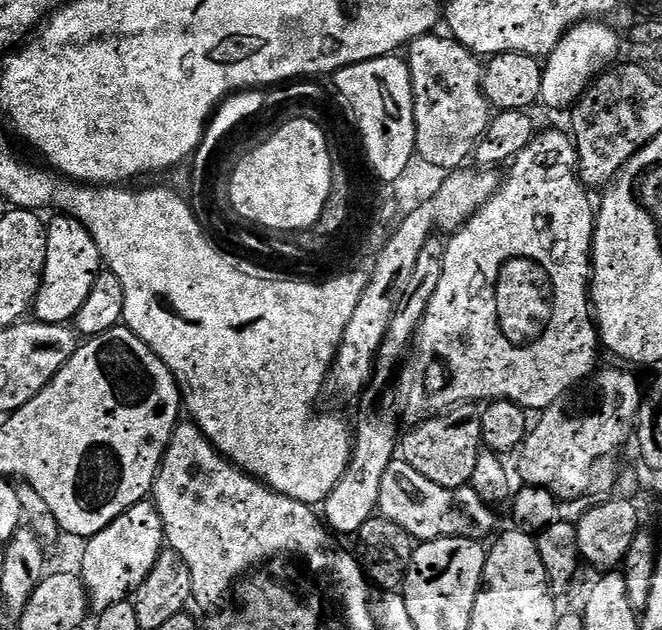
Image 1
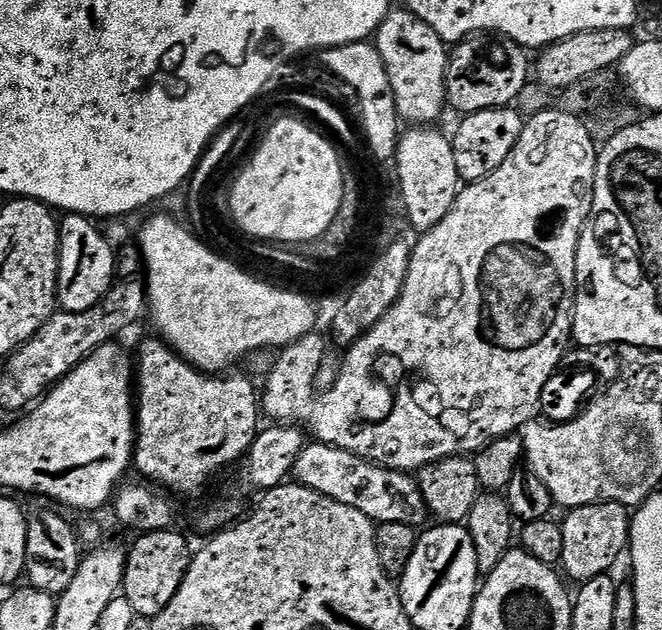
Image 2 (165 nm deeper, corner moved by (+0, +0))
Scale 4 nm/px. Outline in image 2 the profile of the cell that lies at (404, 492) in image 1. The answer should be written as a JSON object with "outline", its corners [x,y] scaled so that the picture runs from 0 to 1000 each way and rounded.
{"outline":[[[468,702],[461,706],[456,721],[447,729],[444,762],[492,790],[505,790],[505,797],[547,810],[547,816],[557,819],[569,833],[607,829],[634,835],[644,821],[633,767],[618,751],[577,743],[573,737],[497,705]]]}

